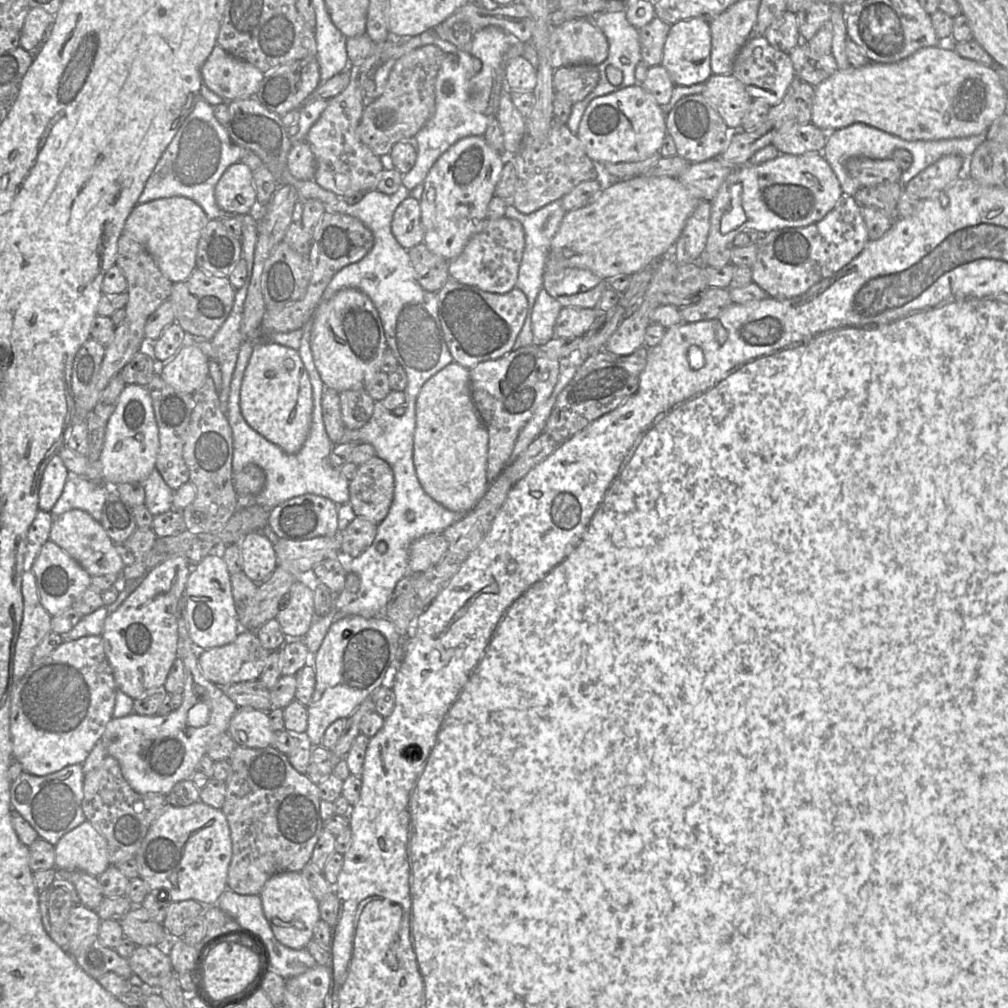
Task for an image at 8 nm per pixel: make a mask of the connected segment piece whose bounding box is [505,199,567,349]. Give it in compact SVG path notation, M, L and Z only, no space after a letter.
M561 199L553 201L530 214L521 213L512 203L508 202L506 206L505 216L507 218L518 220L522 224L525 232L525 248L515 287L520 289L526 295L528 300L528 311L522 329L515 340L514 349L529 346L534 343L534 335L532 332L532 310L536 298L543 288L546 261L550 253L552 239L556 235L566 213L567 211L563 207Z

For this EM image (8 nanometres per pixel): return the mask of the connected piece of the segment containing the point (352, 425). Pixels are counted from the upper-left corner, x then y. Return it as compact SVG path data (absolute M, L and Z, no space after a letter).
M345 390L339 396L345 429L355 430L364 426L373 414L374 405L374 400L366 390Z

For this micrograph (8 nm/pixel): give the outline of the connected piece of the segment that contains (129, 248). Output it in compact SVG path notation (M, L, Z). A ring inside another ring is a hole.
M123 232L118 240L118 256L116 265L127 281L128 302L124 307L125 319L123 323L115 328L113 341L105 347L105 355L97 376L96 383L87 392L75 398L76 422L86 421L93 414L100 396L110 381L120 375L122 369L140 352L145 339L145 325L149 316L165 302L172 291L173 283L161 272L154 258L147 250L131 235Z

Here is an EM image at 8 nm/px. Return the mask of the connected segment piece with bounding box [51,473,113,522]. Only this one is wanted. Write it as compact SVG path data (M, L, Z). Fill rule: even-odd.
M70 473L64 491L51 510L51 514L55 518L71 509L81 509L101 522L103 507L111 487L113 486L105 485L102 482L93 482Z

